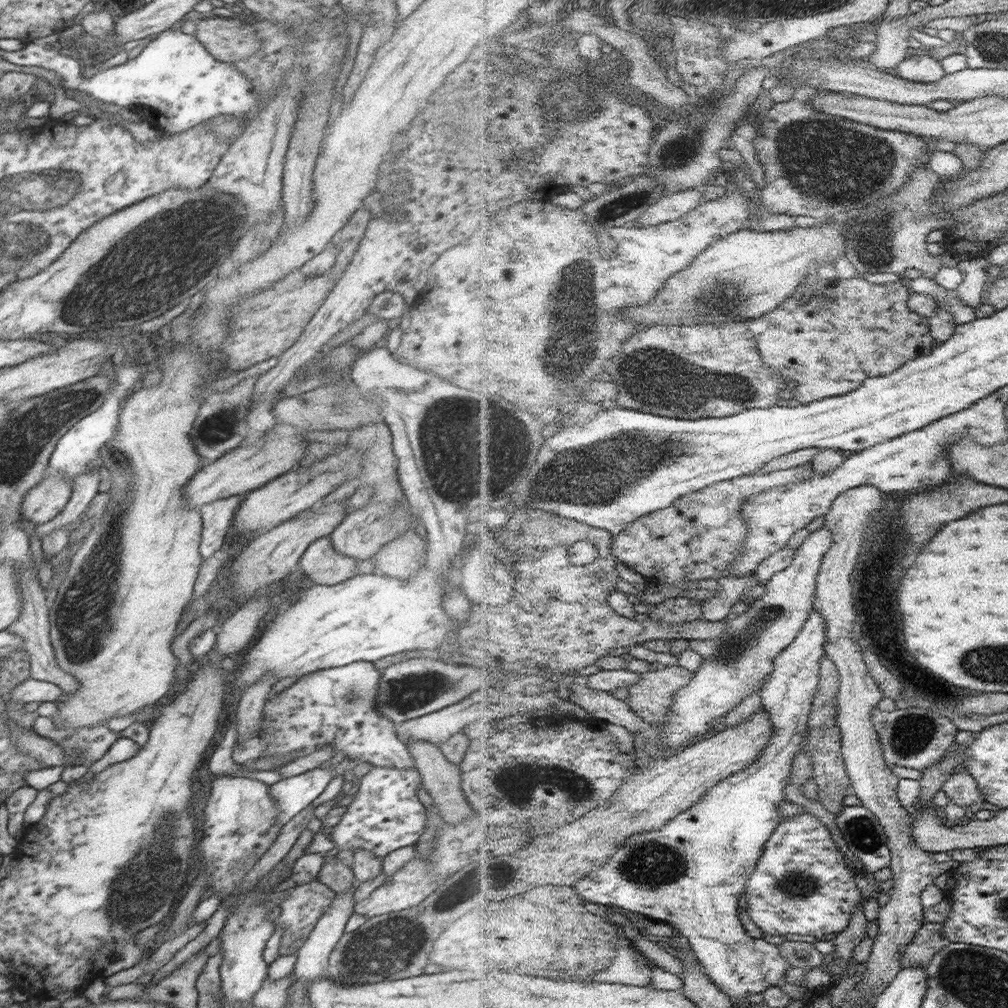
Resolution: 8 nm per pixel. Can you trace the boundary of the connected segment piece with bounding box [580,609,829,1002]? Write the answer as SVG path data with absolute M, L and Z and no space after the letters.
M814 609L798 639L777 658L776 670L763 687L763 706L777 728L777 734L765 754L742 772L714 786L694 808L677 816L662 830L649 830L631 836L615 858L604 865L602 872L591 872L580 881L580 894L592 902L618 904L676 926L691 940L706 973L735 1002L748 1001L754 994L784 986L788 980L786 974L793 967L779 945L763 942L746 932L746 926L740 918L740 898L746 895L750 877L757 871L769 840L783 821L781 808L788 799L786 791L792 782L795 758L810 732L809 722L818 691L821 690L821 666L823 659L828 656L828 632L825 614Z

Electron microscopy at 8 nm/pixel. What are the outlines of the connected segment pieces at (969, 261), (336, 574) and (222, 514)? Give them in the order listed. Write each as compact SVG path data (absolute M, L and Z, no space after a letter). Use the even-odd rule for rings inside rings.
M981 256L962 257L958 261L963 279L955 292L960 302L976 308L984 299L986 287L989 284L986 269L988 262Z
M328 535L310 543L300 560L304 575L316 585L330 586L358 575L357 563L352 557L336 553Z
M247 494L234 495L226 499L218 499L203 505L199 514L203 519L200 557L203 561L210 559L216 550L224 544L224 538L233 526L234 514L244 502Z

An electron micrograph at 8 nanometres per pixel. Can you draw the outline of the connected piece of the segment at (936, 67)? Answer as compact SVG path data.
M926 53L908 57L898 68L899 76L912 82L937 82L945 76L940 61Z

